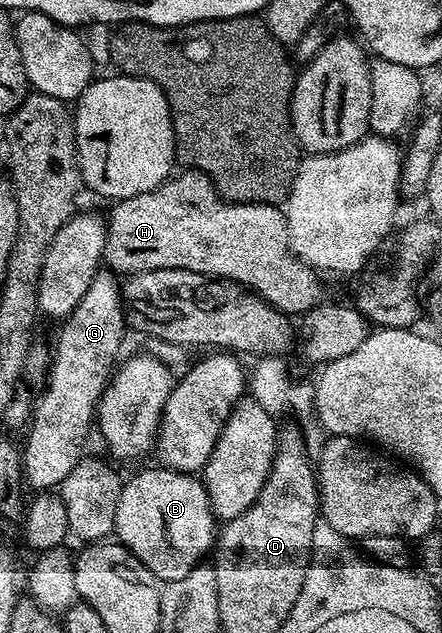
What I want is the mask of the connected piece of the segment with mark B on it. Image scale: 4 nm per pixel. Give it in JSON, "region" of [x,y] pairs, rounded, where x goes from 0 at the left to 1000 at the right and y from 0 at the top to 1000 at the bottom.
{"region":[[[357,738],[324,741],[308,754],[276,761],[269,787],[260,801],[260,840],[267,859],[290,867],[308,883],[351,912],[353,919],[376,921],[419,915],[428,902],[480,872],[491,848],[491,818],[477,807],[477,790],[468,787],[468,773],[448,752],[403,747],[396,741]]]}

